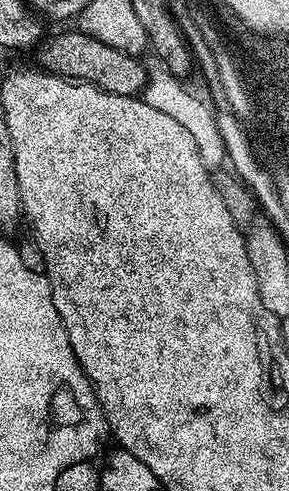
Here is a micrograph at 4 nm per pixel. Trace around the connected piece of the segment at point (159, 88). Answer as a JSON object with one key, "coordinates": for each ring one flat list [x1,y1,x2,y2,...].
{"coordinates":[[151,57,151,60,148,58,145,66,147,68,147,84,142,89,141,98,149,105,153,105,153,109,173,117,173,121,177,121,185,128,189,137,193,137,193,142,197,145,197,153,208,171,214,173,226,168,229,163,226,145,222,140,212,104,207,99,206,101,198,99,193,92,187,91,186,85,183,84,186,82,180,76,174,75,158,57]]}

